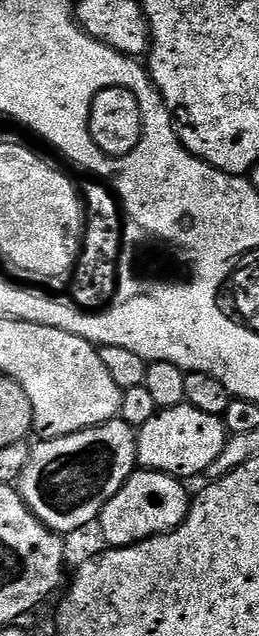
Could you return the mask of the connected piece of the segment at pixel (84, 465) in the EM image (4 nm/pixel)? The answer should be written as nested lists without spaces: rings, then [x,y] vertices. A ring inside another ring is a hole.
[[[113,419],[65,437],[37,440],[38,443],[32,445],[30,463],[26,471],[22,471],[18,482],[18,492],[28,504],[28,510],[45,527],[61,535],[76,533],[86,528],[91,521],[93,524],[106,503],[110,503],[110,499],[114,499],[114,495],[118,495],[118,491],[128,482],[128,476],[137,472],[136,435],[137,430],[131,429],[125,421]]]

